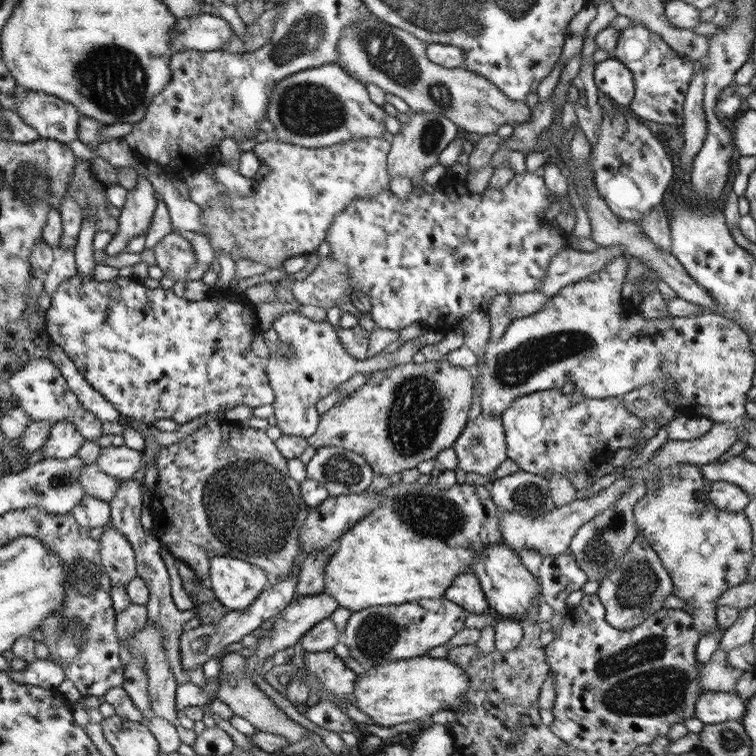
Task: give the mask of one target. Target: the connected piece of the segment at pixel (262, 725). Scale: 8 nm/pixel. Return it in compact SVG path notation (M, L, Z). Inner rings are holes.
M226 652L220 658L218 671L218 688L215 698L224 702L232 714L241 716L253 725L253 728L266 733L276 734L284 738L286 744L295 744L306 733L306 730L295 723L281 711L260 689L256 688L256 682L251 680L246 673L246 658L239 652Z

